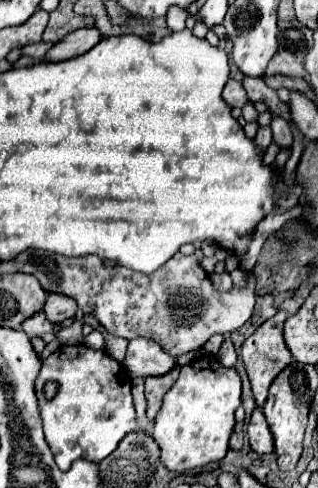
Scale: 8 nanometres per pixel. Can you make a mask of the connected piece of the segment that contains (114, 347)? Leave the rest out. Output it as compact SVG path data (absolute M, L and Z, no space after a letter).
M107 331L101 333L101 335L105 337L105 349L107 349L107 353L123 365L125 351L127 351L127 343L129 343L129 341L127 341L127 339L121 339L121 337L113 337L113 335L109 335Z

